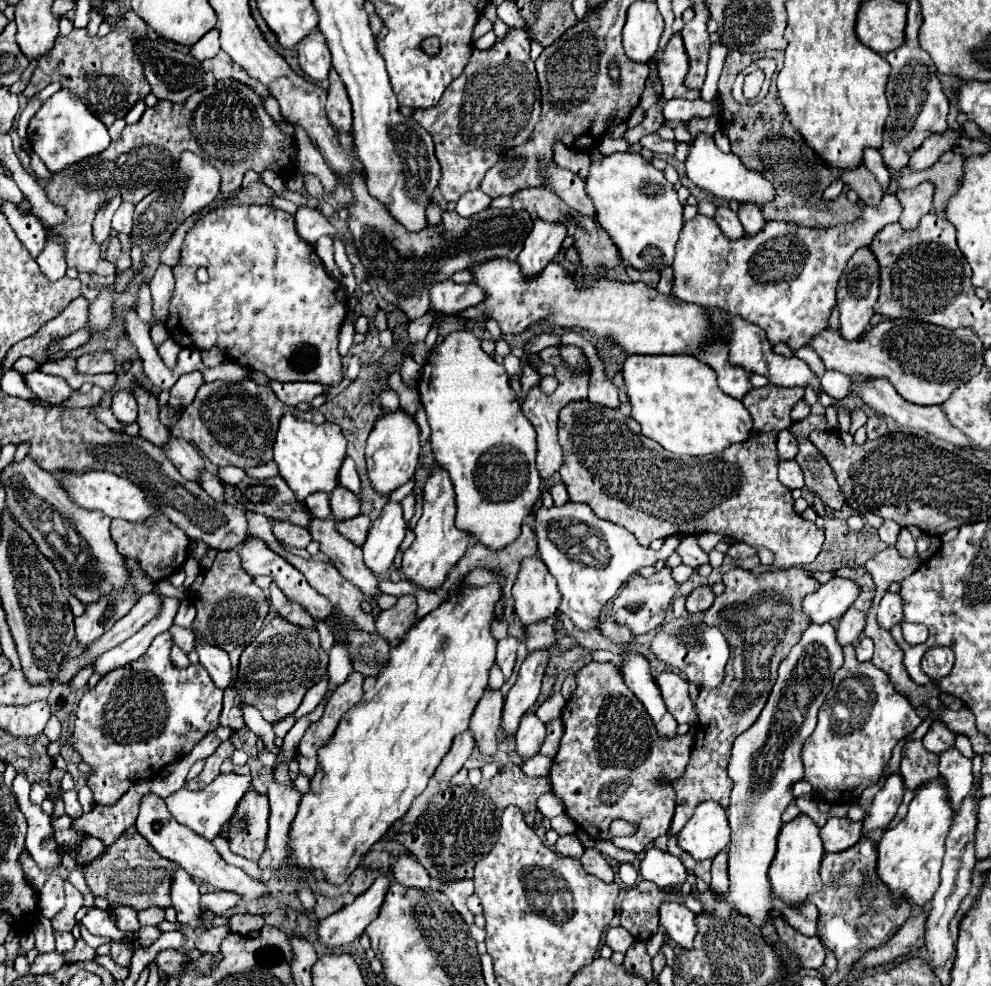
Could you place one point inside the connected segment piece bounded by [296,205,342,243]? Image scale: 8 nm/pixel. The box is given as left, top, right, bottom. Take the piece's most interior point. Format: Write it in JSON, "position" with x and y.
{"position":[311,224]}

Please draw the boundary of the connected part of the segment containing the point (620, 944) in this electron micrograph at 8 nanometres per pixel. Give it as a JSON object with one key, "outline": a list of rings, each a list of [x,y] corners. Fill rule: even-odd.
{"outline":[[[610,927],[604,941],[614,953],[626,953],[630,949],[630,945],[634,943],[634,937],[624,927],[614,927],[614,929]]]}

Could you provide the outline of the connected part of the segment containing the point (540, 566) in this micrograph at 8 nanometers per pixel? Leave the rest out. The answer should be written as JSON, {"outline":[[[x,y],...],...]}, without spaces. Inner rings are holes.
{"outline":[[[540,557],[522,561],[522,569],[512,587],[514,611],[522,627],[536,621],[546,621],[558,611],[560,591],[556,579],[548,573],[548,567]]]}

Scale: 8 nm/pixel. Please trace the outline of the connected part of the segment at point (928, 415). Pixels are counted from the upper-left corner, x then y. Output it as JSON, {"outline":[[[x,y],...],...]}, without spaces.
{"outline":[[[850,377],[850,395],[854,397],[860,397],[864,405],[868,405],[876,415],[880,417],[890,417],[894,419],[898,425],[908,428],[909,432],[915,436],[923,437],[929,443],[956,453],[956,455],[967,456],[964,447],[970,445],[970,441],[967,437],[964,437],[962,433],[958,433],[954,427],[950,427],[950,423],[946,421],[942,409],[936,405],[936,407],[922,407],[922,405],[912,405],[908,401],[904,401],[896,389],[892,389],[892,383],[884,377],[878,377],[878,379],[872,379],[872,381],[852,381]]]}

